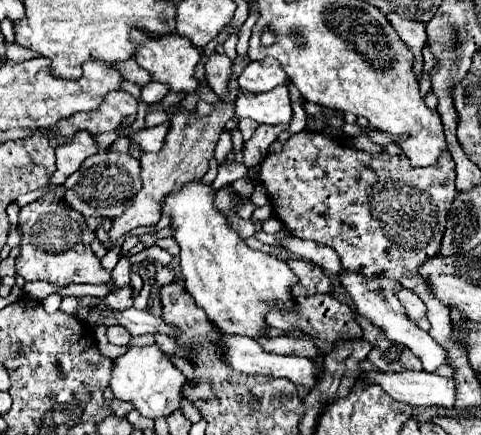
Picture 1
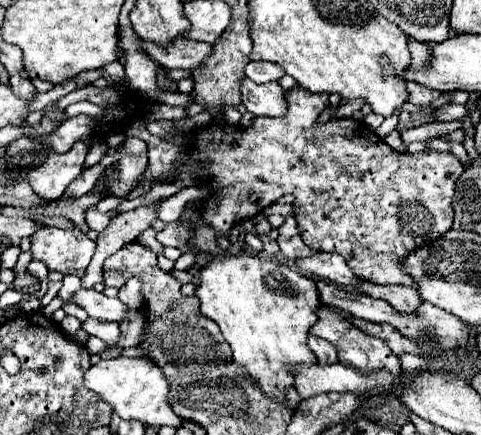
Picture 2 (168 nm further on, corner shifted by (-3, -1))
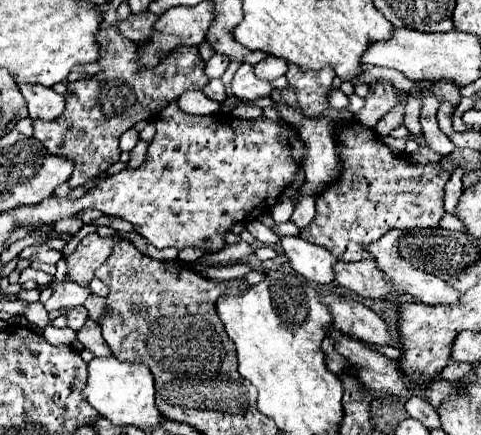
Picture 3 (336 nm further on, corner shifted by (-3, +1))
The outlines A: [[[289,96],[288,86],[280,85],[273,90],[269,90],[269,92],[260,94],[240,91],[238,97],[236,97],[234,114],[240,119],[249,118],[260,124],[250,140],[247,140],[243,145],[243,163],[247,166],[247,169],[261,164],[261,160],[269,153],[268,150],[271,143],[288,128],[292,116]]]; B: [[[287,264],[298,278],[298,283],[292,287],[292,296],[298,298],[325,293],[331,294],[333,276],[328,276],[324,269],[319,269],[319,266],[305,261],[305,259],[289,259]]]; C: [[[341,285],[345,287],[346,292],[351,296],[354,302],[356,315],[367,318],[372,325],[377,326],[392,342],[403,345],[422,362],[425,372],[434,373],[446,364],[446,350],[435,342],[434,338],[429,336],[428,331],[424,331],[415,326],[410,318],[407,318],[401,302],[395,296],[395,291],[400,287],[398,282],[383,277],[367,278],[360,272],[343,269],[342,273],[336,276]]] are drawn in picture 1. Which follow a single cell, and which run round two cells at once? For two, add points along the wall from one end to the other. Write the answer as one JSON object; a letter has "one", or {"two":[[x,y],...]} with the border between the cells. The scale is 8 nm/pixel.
{"A":{"two":[[260,125],[262,123],[281,123],[287,126]]},"B":"one","C":"one"}

